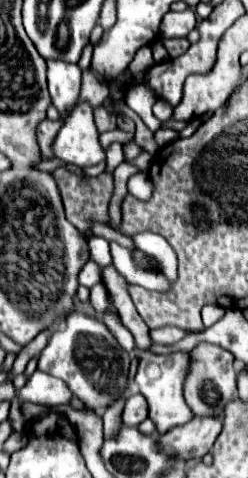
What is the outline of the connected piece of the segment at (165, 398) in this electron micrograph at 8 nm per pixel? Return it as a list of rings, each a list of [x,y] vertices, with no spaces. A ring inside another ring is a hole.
[[[134,349],[134,355],[138,359],[138,371],[136,371],[136,385],[140,393],[146,397],[148,407],[150,407],[150,419],[156,425],[156,433],[164,435],[168,429],[184,425],[194,419],[192,409],[186,405],[184,395],[182,395],[182,383],[186,377],[186,367],[188,367],[188,357],[186,353],[172,353],[172,355],[156,355],[152,351],[142,351]]]

